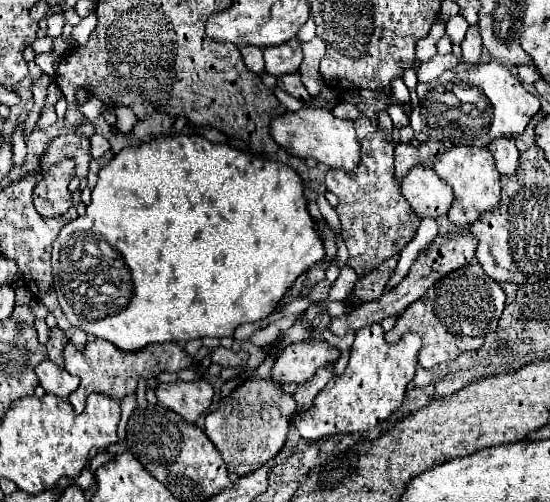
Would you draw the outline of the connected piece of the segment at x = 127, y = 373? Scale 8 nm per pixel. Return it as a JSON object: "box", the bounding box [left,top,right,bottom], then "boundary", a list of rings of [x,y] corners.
{"box":[64,338,192,414],"boundary":[[[88,338],[84,350],[76,350],[74,346],[64,346],[64,368],[70,374],[80,376],[80,388],[70,394],[70,404],[74,406],[74,412],[80,414],[86,404],[86,396],[92,392],[106,394],[114,400],[122,400],[124,396],[130,396],[136,392],[136,384],[140,378],[152,378],[158,376],[162,370],[166,372],[178,372],[182,368],[188,368],[192,364],[192,356],[184,350],[180,344],[158,344],[148,346],[146,350],[138,354],[122,354],[114,344],[100,340],[100,338]]]}

